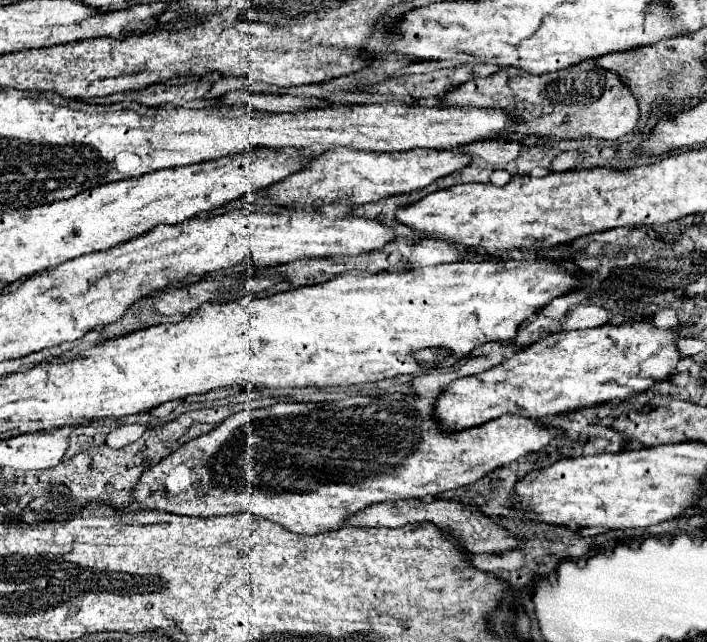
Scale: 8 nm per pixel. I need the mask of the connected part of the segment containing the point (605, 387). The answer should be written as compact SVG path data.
M652 319L552 333L488 371L482 371L472 377L454 379L436 399L436 417L438 421L442 421L444 429L468 429L482 425L490 419L502 417L506 413L544 419L546 415L568 413L598 403L626 399L634 393L650 389L656 381L664 381L672 375L676 365L684 359L678 351L678 339L682 339L678 329L660 329L652 325Z

